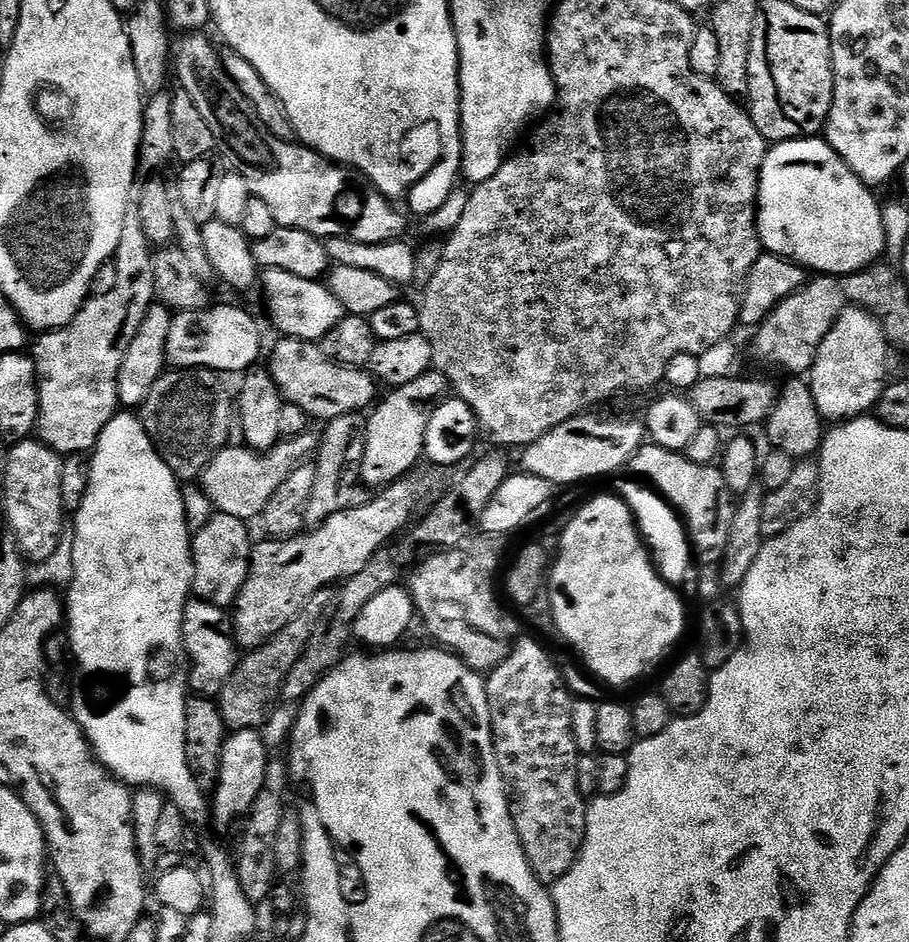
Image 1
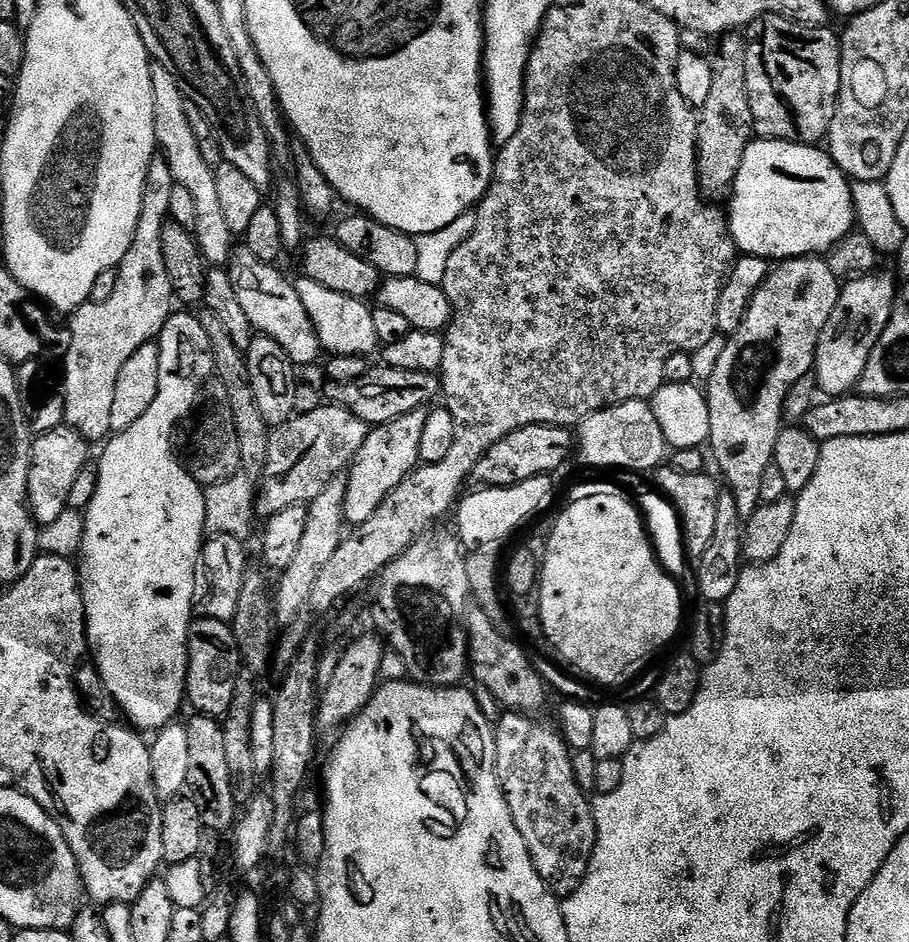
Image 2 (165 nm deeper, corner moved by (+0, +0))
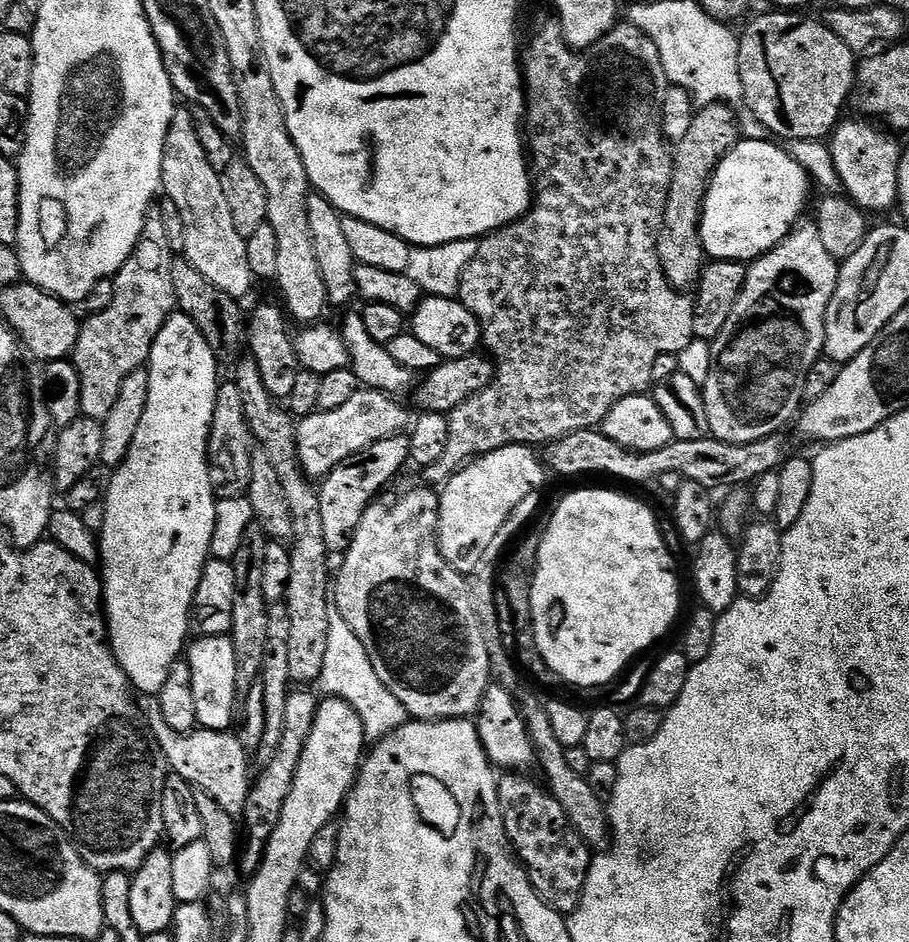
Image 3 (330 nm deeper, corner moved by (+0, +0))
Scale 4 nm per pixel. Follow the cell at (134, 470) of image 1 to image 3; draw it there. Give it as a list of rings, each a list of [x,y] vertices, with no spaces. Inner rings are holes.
[[[179,310],[173,312],[162,326],[146,365],[148,373],[146,414],[142,414],[142,422],[138,422],[138,431],[134,434],[134,442],[130,442],[130,450],[124,461],[111,473],[106,484],[106,491],[102,497],[105,504],[105,525],[98,533],[100,546],[98,568],[102,573],[102,583],[104,585],[104,607],[102,611],[105,620],[108,622],[108,642],[112,645],[112,653],[116,655],[116,660],[122,666],[124,673],[127,674],[129,685],[140,694],[158,694],[162,690],[162,686],[166,686],[166,678],[170,674],[172,665],[181,659],[182,653],[190,640],[189,616],[192,612],[194,594],[198,590],[202,570],[207,566],[212,551],[218,493],[212,489],[213,473],[210,471],[208,462],[208,439],[210,438],[214,406],[216,405],[216,390],[218,387],[216,368],[218,369],[218,361],[215,354],[210,350],[206,338],[202,338],[202,330],[198,330],[198,326],[194,326],[194,322],[190,322],[190,318],[184,312]]]

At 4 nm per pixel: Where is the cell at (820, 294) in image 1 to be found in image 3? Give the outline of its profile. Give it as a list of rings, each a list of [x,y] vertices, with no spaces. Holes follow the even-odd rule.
[[[801,223],[770,251],[747,265],[746,282],[722,334],[711,341],[710,374],[702,386],[708,430],[714,440],[749,444],[781,431],[801,411],[810,366],[821,359],[826,334],[826,310],[838,286],[840,264],[826,251],[815,223]]]

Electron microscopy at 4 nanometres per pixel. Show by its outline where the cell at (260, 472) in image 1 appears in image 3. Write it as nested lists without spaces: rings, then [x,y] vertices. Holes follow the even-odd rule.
[[[361,390],[354,394],[354,398],[350,398],[350,402],[338,406],[338,410],[317,410],[301,419],[296,425],[296,433],[300,465],[305,476],[313,482],[319,482],[330,474],[330,470],[334,470],[334,466],[358,454],[358,450],[366,450],[366,446],[374,446],[374,442],[401,435],[409,420],[403,406],[396,400],[399,399],[387,392]]]

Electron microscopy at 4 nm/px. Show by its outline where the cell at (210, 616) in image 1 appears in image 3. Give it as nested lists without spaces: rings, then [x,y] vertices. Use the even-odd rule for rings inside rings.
[[[227,635],[197,636],[187,645],[186,659],[190,666],[190,682],[194,682],[194,707],[198,710],[197,725],[212,732],[224,732],[238,716],[235,694],[237,663],[234,660],[234,642]]]

